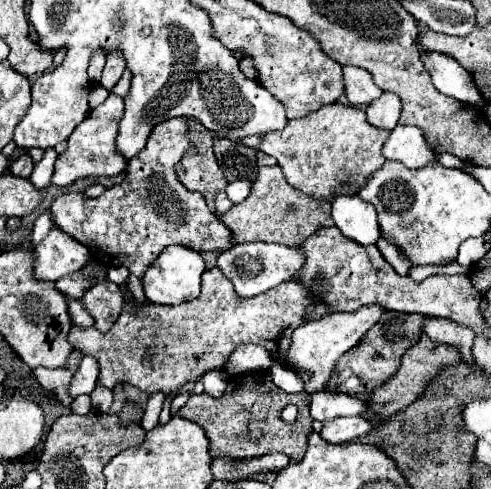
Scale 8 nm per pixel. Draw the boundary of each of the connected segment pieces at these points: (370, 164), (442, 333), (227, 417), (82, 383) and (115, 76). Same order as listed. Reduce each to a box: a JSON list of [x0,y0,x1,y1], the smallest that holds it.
[[259,102,389,202],[423,316,475,360],[177,370,313,462],[69,356,97,398],[101,52,123,90]]

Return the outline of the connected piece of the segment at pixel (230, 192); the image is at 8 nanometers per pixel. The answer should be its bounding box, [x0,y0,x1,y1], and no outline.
[225,180,251,204]

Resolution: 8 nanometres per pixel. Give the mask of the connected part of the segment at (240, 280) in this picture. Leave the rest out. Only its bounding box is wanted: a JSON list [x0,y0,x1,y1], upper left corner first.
[217,242,305,298]

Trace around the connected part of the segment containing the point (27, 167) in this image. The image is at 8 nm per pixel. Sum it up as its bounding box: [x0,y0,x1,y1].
[9,154,33,178]

